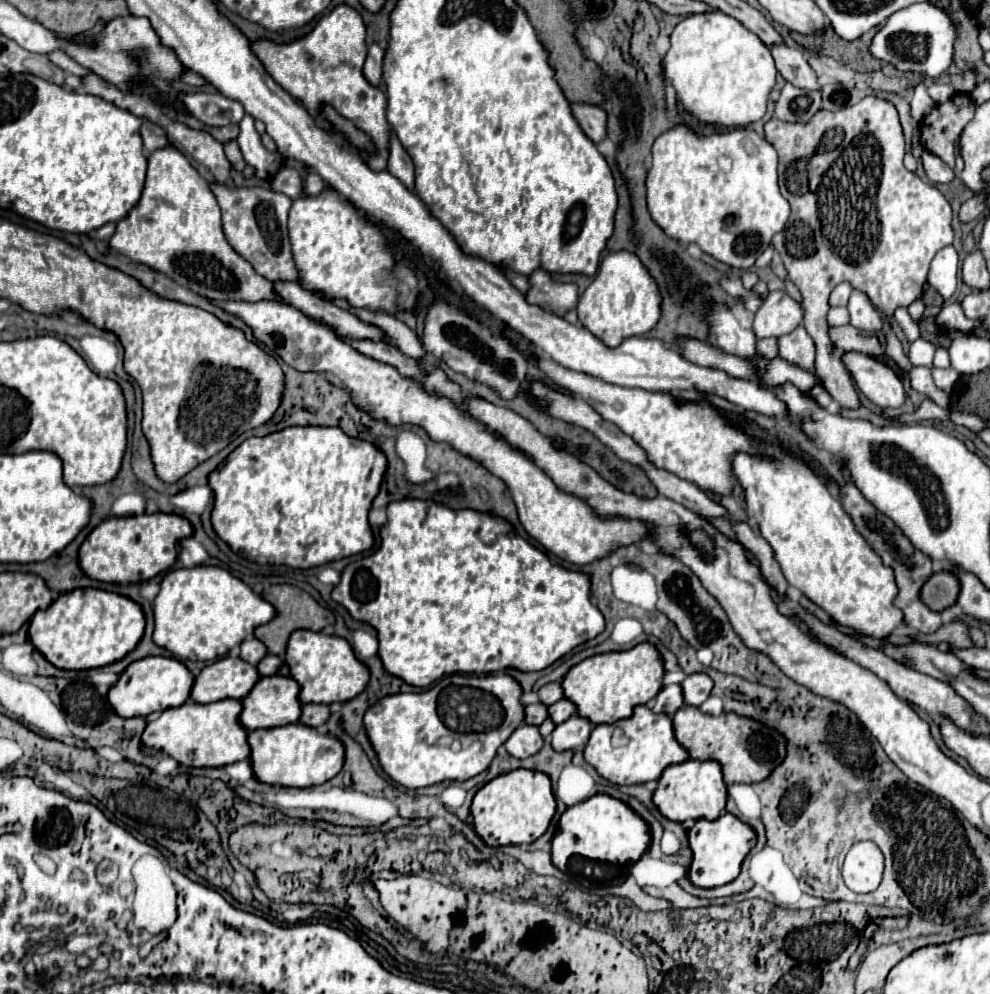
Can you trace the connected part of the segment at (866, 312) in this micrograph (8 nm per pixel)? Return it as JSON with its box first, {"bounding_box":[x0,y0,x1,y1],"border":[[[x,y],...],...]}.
{"bounding_box":[849,290,881,328],"border":[[[853,290],[849,298],[849,316],[851,316],[851,326],[855,328],[881,328],[881,318],[871,306],[871,300],[867,298],[865,292]]]}

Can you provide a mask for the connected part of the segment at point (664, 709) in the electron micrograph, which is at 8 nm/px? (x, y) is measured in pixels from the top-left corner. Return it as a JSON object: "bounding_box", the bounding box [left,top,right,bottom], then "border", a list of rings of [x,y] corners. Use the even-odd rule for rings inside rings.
{"bounding_box":[653,684,683,716],"border":[[[671,684],[671,686],[661,688],[661,692],[655,696],[655,706],[653,706],[653,712],[655,712],[655,714],[673,716],[673,714],[675,714],[681,706],[683,706],[681,686],[679,686],[679,684]]]}

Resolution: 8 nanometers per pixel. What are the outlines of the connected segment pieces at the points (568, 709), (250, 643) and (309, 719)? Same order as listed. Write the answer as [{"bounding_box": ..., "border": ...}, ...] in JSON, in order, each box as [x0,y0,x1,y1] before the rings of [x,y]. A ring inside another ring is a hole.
[{"bounding_box":[549,698,575,724],"border":[[[561,698],[559,702],[555,702],[555,704],[549,706],[549,718],[551,718],[555,724],[565,722],[573,712],[575,712],[575,706],[573,706],[569,700],[565,700],[565,698]]]},{"bounding_box":[239,636,267,664],"border":[[[253,636],[245,638],[245,640],[241,642],[241,646],[239,646],[239,656],[241,656],[245,662],[249,662],[249,664],[257,664],[265,654],[267,654],[267,648],[263,646],[263,642],[259,642],[259,640],[253,638]]]},{"bounding_box":[299,704,329,728],"border":[[[303,704],[299,722],[315,728],[315,726],[323,724],[327,718],[329,718],[329,708],[325,704]]]}]

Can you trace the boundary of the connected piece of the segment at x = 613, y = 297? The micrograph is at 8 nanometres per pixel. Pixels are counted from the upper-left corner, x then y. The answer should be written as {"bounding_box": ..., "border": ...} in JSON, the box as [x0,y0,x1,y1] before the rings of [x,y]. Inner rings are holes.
{"bounding_box":[577,252,661,346],"border":[[[613,252],[605,256],[591,286],[583,292],[577,304],[579,322],[607,346],[619,346],[623,338],[647,334],[659,320],[661,296],[655,280],[647,274],[639,258],[631,252]]]}

